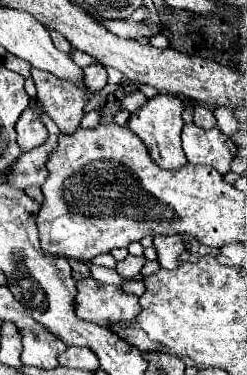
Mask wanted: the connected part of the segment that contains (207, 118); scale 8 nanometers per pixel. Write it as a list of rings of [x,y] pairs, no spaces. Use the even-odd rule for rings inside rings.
[[[195,106],[195,116],[193,116],[193,122],[201,128],[213,128],[215,126],[215,118],[213,118],[213,112],[203,108],[203,106]]]

